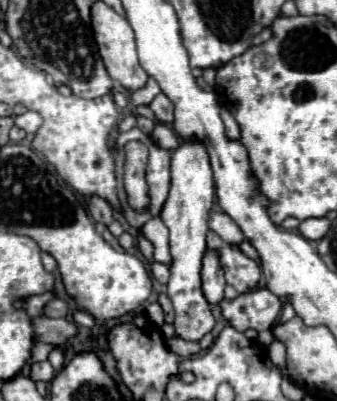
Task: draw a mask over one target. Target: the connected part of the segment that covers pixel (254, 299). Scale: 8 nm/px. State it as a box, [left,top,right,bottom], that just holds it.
[220,286,282,332]

